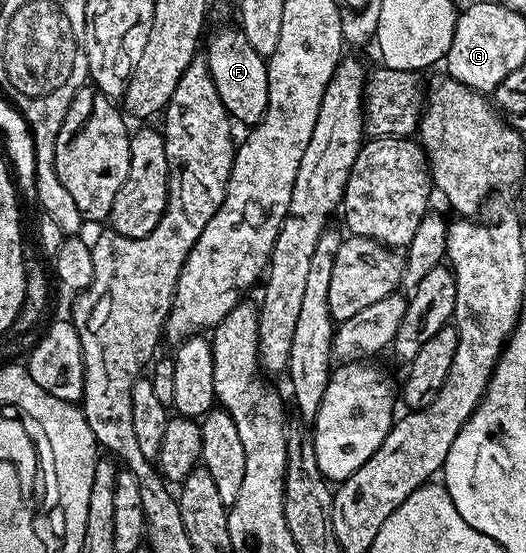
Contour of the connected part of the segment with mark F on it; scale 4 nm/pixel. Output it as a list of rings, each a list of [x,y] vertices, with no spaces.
[[[233,28],[216,30],[211,35],[210,42],[208,37],[204,45],[204,60],[212,75],[212,83],[216,83],[220,103],[224,103],[227,113],[235,122],[243,121],[246,127],[253,127],[262,120],[268,107],[267,58],[253,50],[252,43],[244,39],[241,28]]]

